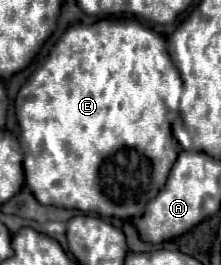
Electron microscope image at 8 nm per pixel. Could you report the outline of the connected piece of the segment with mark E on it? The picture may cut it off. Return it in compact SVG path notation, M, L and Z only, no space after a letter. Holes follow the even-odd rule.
M99 19L93 25L71 25L61 35L59 45L53 47L53 51L49 53L47 61L31 75L31 79L19 89L19 95L17 95L17 121L33 121L33 125L19 125L21 127L19 141L23 145L23 149L33 149L33 153L23 153L25 155L23 167L25 167L27 187L37 197L37 201L43 203L43 205L76 209L83 211L83 213L99 213L103 217L119 217L119 219L139 217L143 213L145 205L165 185L169 169L173 167L173 161L177 159L181 151L185 151L181 147L179 139L177 139L177 133L181 135L183 129L187 131L185 125L205 125L205 121L183 121L181 119L181 113L179 113L181 97L183 97L183 79L181 79L181 73L179 73L179 69L175 65L175 49L173 49L171 35L165 37L155 33L153 29L145 27L139 21L115 23L115 21L109 21L109 19ZM45 121L53 121L53 143L45 143Z

